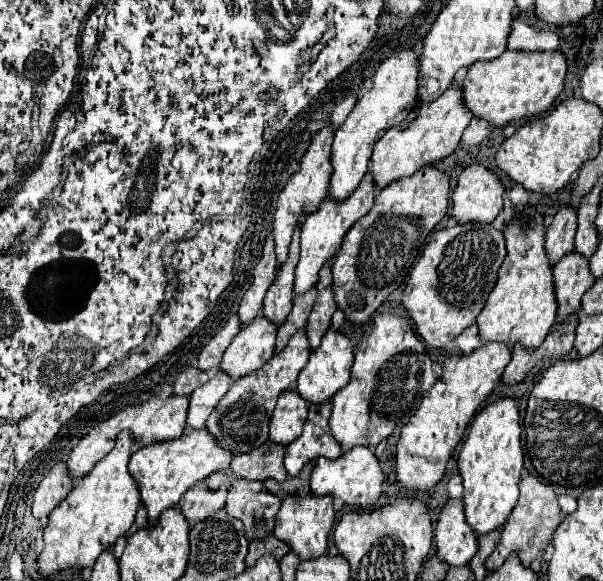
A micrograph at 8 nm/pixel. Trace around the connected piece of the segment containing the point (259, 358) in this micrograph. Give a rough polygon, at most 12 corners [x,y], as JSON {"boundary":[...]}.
{"boundary":[[264,315],[242,327],[222,357],[232,379],[276,351],[278,327]]}

